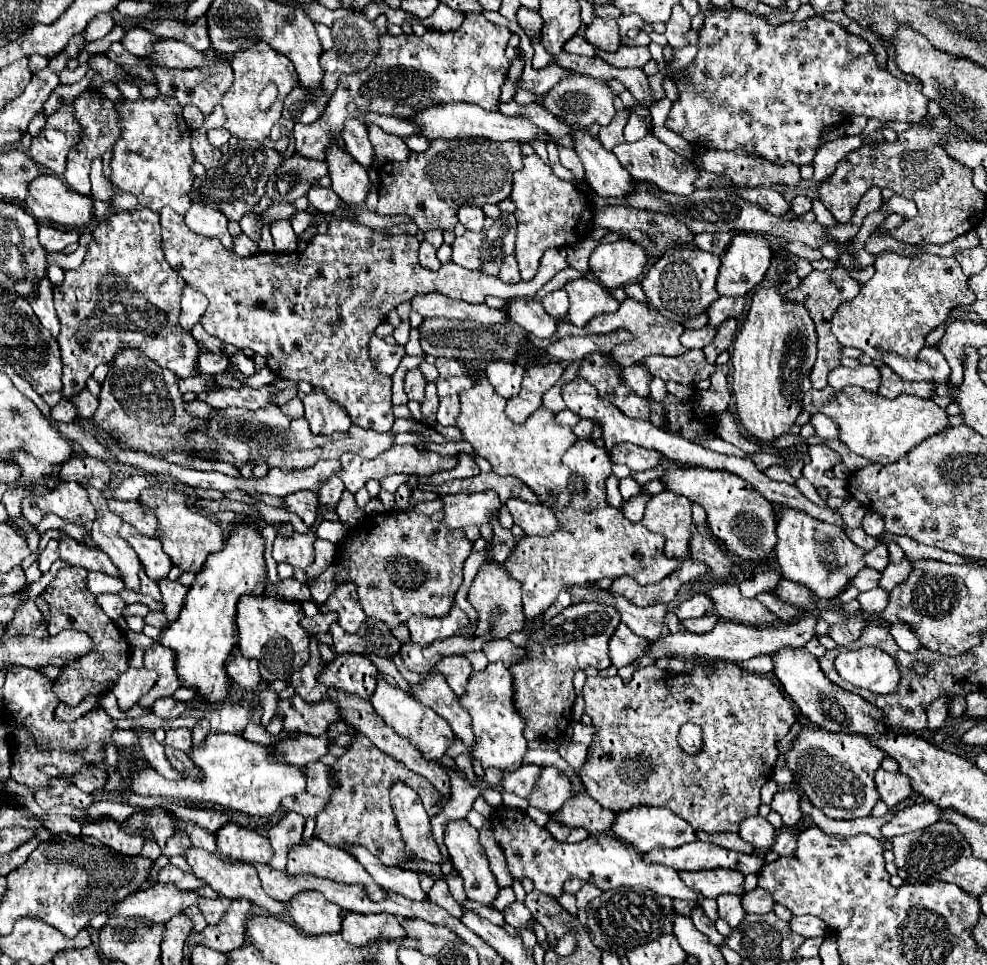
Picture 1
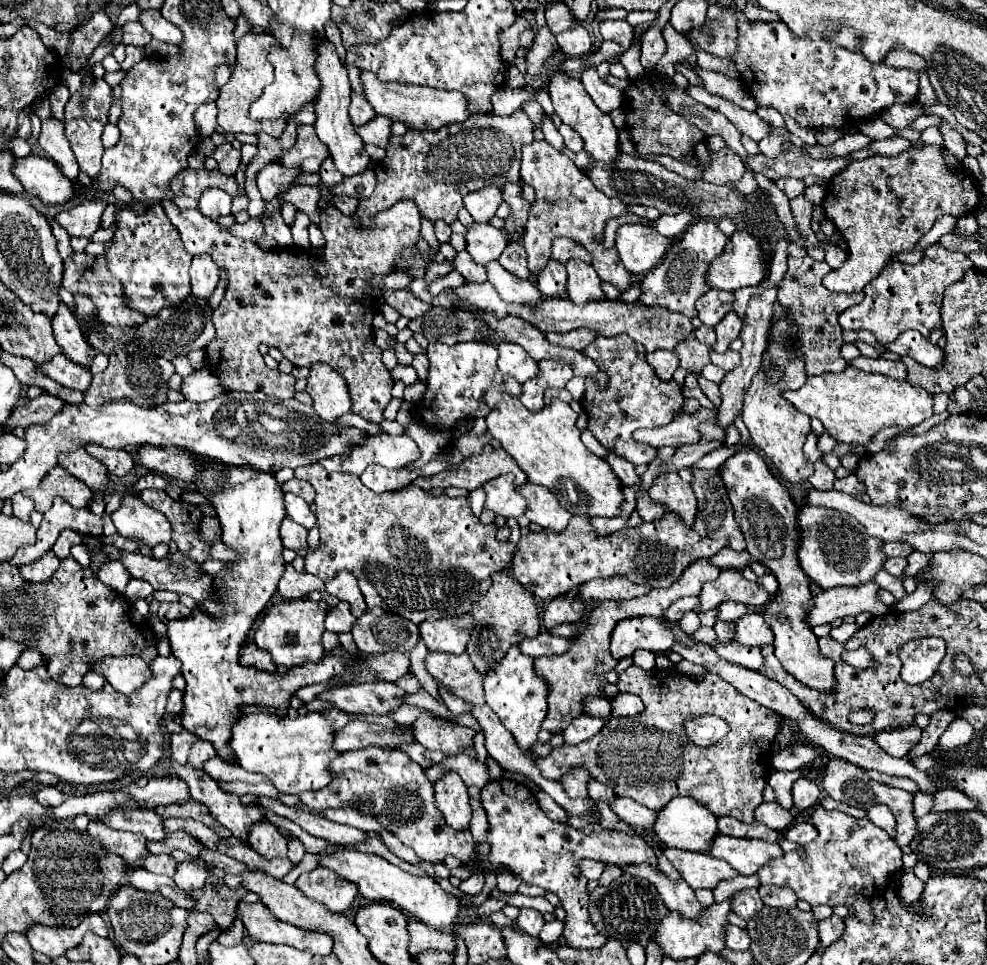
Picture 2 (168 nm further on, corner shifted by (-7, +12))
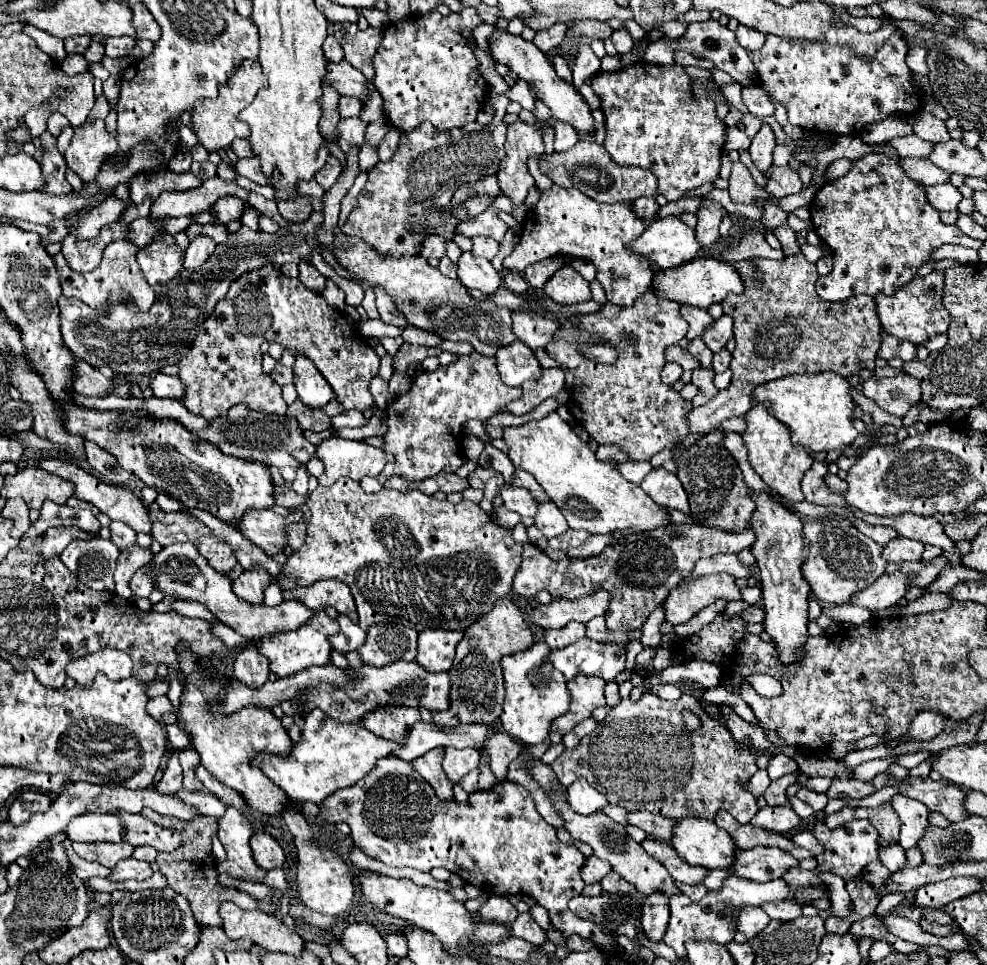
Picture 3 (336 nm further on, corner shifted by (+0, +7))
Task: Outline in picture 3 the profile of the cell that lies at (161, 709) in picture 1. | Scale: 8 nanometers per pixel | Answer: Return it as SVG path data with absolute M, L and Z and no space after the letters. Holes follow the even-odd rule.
M163 695L163 697L153 697L153 699L149 699L149 703L147 703L147 713L149 713L153 719L161 721L161 717L163 717L167 711L173 711L173 705L171 705L171 701L169 701L165 695Z

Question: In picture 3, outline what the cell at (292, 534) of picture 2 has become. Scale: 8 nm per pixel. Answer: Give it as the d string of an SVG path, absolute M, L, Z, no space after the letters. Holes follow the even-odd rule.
M247 509L245 515L241 517L241 521L233 527L237 531L241 531L243 537L247 537L257 547L261 547L267 555L275 555L275 553L281 553L281 549L287 545L283 527L287 523L299 521L301 515L303 515L301 511L283 517L283 515L277 515L269 509L261 509L261 511Z

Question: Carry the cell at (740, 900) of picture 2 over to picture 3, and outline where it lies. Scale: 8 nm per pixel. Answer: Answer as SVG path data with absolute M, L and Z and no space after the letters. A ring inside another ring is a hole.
M743 907L737 919L737 927L741 933L745 933L747 941L751 941L769 925L769 921L769 915L761 907Z

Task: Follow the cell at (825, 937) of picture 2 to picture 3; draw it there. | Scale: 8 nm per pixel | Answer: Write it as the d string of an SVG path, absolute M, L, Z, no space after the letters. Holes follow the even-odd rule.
M849 915L847 919L841 919L841 917L829 917L825 921L825 927L827 927L827 933L837 933L837 935L845 935L851 925L857 921L855 915Z

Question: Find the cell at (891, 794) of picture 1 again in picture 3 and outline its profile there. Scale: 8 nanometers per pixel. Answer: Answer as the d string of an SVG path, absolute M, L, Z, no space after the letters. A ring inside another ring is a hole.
M833 779L831 787L827 789L827 797L829 799L837 799L841 795L847 795L851 799L861 799L867 795L873 795L875 789L859 779Z

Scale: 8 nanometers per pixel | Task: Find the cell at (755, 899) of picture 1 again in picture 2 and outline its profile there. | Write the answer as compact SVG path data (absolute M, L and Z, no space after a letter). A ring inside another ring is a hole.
M760 886L758 888L760 892L760 898L764 902L764 906L774 906L774 908L792 908L796 904L796 894L788 888L782 888L782 886Z

